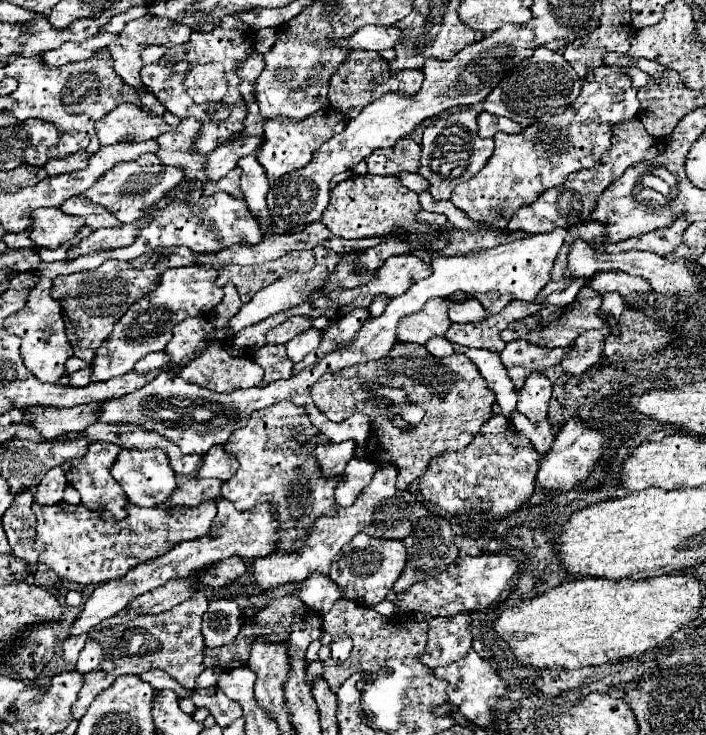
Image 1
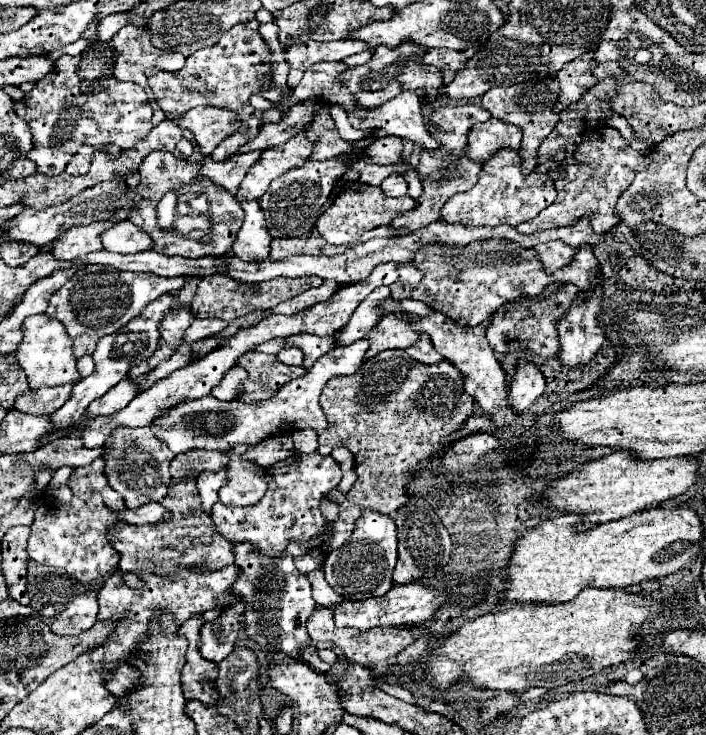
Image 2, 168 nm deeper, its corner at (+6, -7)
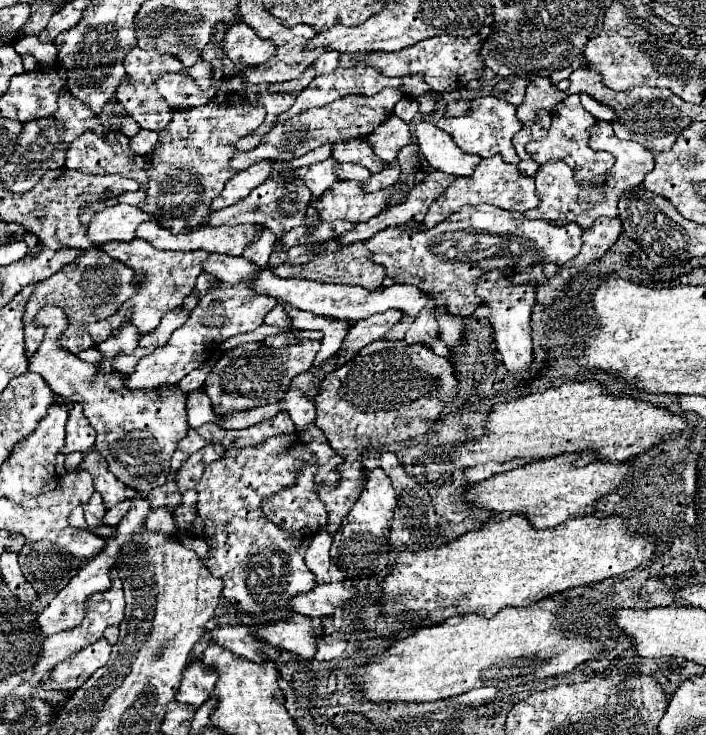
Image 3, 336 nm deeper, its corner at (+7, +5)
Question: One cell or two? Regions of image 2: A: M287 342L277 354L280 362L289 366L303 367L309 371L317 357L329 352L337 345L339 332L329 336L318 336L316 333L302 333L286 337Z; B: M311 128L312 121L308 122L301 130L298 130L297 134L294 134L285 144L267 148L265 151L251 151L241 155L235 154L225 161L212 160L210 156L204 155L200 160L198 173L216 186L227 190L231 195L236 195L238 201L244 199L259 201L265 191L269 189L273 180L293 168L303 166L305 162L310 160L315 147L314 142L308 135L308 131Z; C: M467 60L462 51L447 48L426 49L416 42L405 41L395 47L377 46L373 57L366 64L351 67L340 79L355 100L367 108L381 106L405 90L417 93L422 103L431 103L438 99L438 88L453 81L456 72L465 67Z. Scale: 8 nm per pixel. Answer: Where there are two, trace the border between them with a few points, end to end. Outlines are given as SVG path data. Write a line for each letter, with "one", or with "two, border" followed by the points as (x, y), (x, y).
A: two, border (284, 347), (297, 345), (300, 348), (303, 353), (302, 366)
B: two, border (260, 151), (258, 158), (248, 168), (240, 181), (236, 194)
C: two, border (428, 49), (424, 54), (423, 60), (426, 63), (436, 65), (440, 69), (443, 84)

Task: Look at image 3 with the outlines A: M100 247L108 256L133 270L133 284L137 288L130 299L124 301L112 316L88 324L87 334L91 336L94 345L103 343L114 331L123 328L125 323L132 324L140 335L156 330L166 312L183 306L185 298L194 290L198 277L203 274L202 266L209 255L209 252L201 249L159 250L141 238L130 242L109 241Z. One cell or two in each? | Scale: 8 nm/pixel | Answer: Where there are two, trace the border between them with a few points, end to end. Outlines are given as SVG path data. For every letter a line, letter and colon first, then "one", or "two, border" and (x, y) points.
A: one

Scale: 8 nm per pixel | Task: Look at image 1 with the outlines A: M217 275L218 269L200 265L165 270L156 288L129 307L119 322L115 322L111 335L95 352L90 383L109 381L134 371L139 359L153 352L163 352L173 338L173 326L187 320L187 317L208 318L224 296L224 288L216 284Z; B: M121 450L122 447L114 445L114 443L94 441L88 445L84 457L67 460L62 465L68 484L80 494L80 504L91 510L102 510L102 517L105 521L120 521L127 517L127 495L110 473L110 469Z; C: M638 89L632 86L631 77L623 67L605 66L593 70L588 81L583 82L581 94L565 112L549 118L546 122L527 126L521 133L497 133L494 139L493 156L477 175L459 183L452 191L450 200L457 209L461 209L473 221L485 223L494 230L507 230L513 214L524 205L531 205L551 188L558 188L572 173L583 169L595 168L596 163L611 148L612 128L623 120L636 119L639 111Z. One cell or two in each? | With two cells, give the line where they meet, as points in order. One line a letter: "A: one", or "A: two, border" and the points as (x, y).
A: one
B: one
C: one

